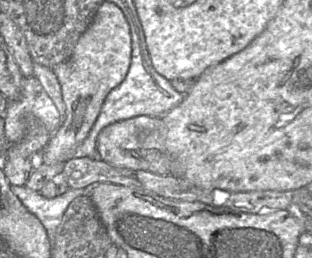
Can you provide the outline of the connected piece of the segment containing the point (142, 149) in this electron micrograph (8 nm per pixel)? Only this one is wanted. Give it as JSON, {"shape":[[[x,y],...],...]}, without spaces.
{"shape":[[[141,115],[115,122],[103,128],[97,137],[97,157],[112,166],[143,170],[161,176],[176,176],[178,162],[166,147],[167,126],[161,117]]]}

